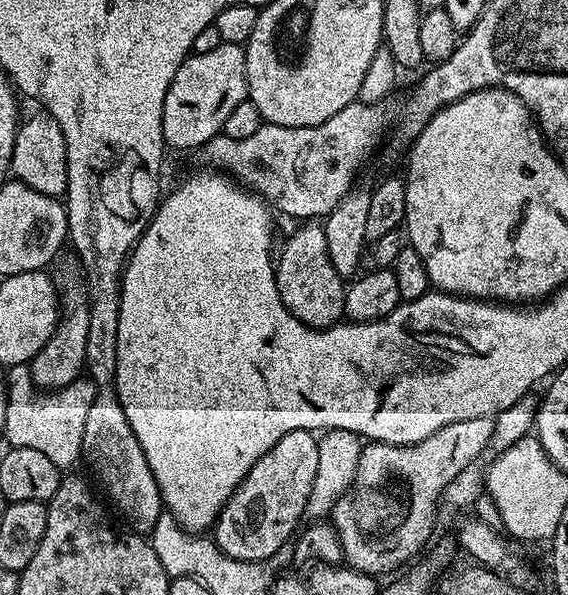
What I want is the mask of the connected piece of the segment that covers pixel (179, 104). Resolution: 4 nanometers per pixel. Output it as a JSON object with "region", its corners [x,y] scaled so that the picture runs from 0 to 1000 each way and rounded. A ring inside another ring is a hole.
{"region":[[[394,72],[366,89],[340,89],[310,116],[303,143],[289,163],[285,215],[294,249],[327,254],[333,247],[361,249],[375,227],[386,225],[401,203],[401,190],[435,165],[433,82],[423,72]]]}

